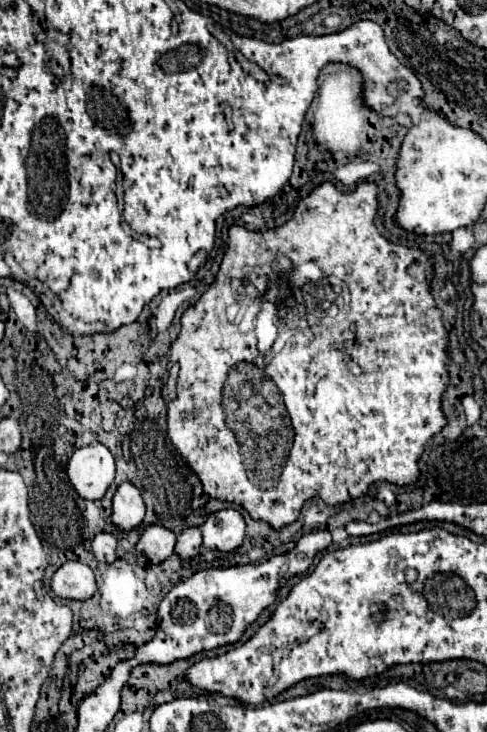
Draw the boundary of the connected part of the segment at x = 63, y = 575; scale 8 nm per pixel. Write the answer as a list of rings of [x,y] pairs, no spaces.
[[[67,561],[53,575],[51,589],[61,599],[85,601],[93,597],[93,593],[97,591],[97,585],[95,585],[95,575],[89,569],[89,565],[81,561]]]

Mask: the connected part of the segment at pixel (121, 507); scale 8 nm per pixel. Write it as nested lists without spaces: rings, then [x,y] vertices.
[[[121,483],[113,497],[113,525],[121,531],[131,531],[141,527],[145,517],[145,503],[141,491],[133,483]]]

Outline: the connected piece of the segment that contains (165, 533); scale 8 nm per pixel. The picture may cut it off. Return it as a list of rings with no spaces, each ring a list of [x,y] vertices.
[[[149,525],[145,527],[145,533],[137,543],[137,557],[145,563],[157,565],[163,563],[167,557],[171,557],[173,547],[175,547],[175,535],[169,529],[161,525]]]

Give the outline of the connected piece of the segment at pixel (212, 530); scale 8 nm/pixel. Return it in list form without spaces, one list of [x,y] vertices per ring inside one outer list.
[[[223,509],[207,517],[201,527],[203,545],[217,551],[233,551],[245,539],[245,521],[239,511]]]

